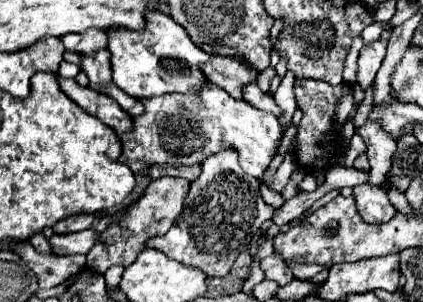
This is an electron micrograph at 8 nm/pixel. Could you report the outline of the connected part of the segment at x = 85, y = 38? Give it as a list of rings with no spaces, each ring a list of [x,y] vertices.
[[[87,29],[85,33],[79,33],[79,35],[65,35],[61,41],[65,49],[71,53],[91,55],[107,47],[107,33],[103,29]]]

